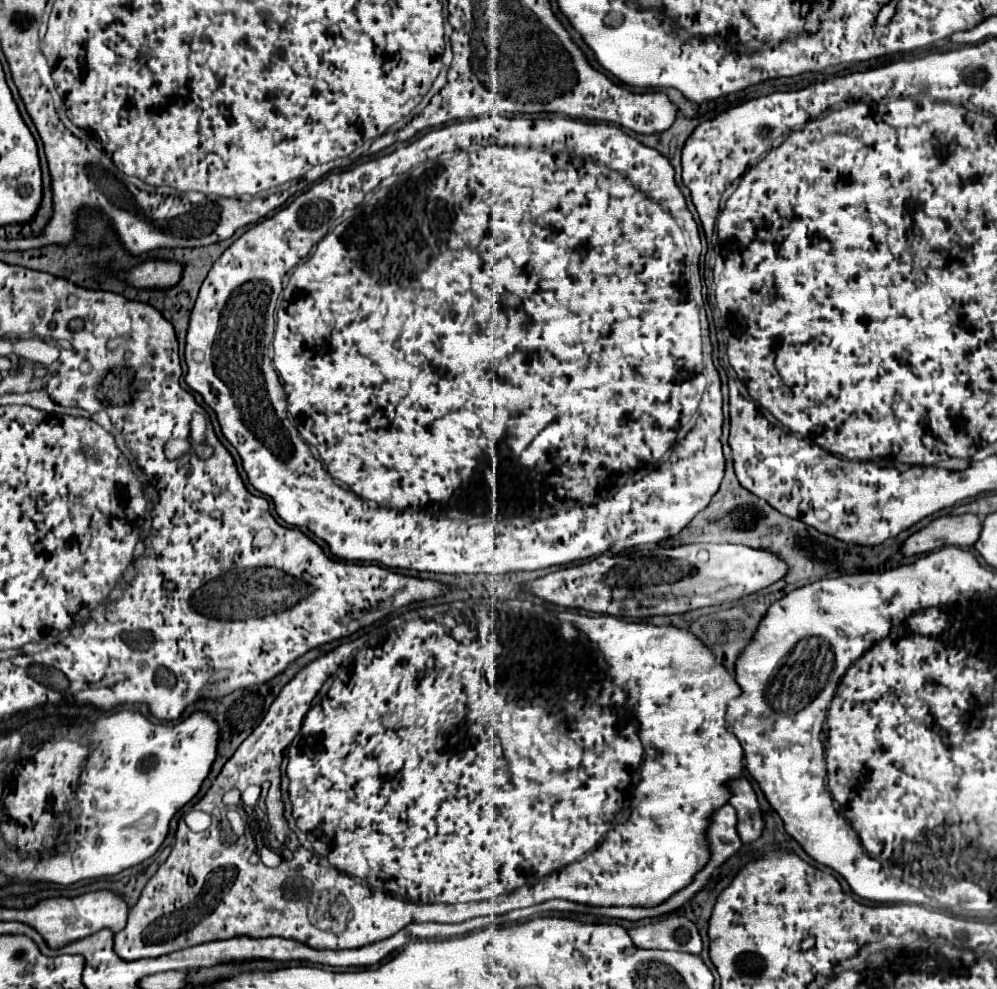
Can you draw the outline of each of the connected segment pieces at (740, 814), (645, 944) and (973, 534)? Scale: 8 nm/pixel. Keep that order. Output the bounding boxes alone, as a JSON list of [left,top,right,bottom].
[[731,777,765,845],[629,915,703,955],[901,515,981,555]]

